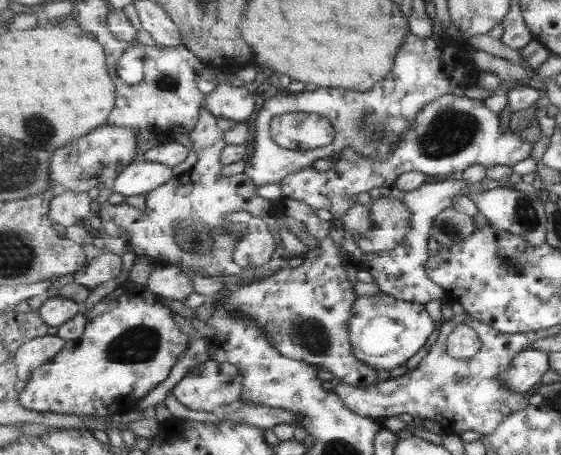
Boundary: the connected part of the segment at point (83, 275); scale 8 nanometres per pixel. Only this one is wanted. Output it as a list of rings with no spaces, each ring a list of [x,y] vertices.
[[[83,244],[87,255],[87,267],[73,274],[74,285],[80,284],[94,289],[99,283],[119,277],[123,271],[123,259],[106,248],[100,249],[93,244]]]

